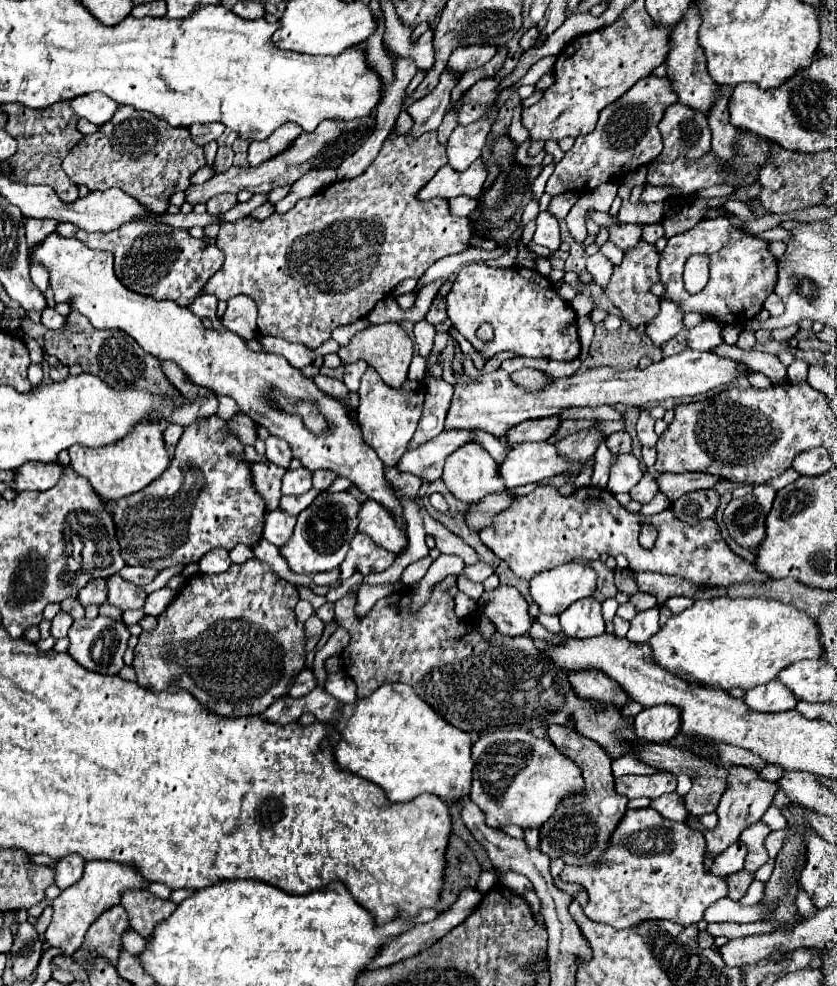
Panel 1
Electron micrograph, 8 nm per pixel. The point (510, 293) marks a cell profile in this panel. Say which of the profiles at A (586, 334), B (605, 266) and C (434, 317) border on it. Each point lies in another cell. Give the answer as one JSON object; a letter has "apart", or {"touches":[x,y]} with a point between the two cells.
{"A":{"touches":[577,333]},"B":"apart","C":{"touches":[446,307]}}

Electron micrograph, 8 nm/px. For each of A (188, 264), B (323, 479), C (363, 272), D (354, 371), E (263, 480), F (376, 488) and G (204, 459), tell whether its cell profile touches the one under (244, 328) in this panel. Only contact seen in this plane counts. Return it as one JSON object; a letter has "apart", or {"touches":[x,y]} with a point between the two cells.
{"A":"apart","B":"apart","C":{"touches":[256,306]},"D":"apart","E":"apart","F":{"touches":[235,334]},"G":"apart"}

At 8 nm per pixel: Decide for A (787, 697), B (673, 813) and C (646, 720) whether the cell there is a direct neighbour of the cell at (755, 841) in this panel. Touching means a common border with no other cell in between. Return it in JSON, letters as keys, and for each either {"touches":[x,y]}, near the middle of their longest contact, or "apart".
{"A":"apart","B":"apart","C":"apart"}

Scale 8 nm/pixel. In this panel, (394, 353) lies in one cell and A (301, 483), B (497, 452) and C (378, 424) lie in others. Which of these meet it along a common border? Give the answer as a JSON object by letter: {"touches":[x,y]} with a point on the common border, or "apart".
{"A":"apart","B":"apart","C":{"touches":[382,378]}}

